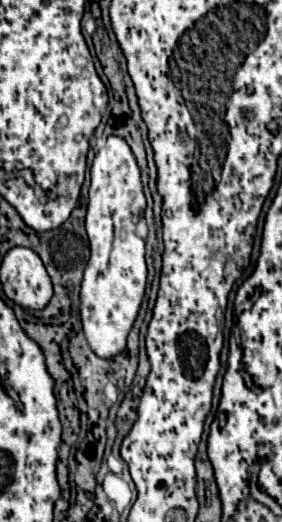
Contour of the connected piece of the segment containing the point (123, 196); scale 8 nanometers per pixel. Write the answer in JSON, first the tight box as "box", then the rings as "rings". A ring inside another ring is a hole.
{"box":[80,135,148,359],"rings":[[[110,135],[104,147],[96,153],[90,177],[86,233],[92,253],[81,283],[80,316],[90,349],[102,359],[112,359],[126,349],[126,337],[146,291],[148,269],[144,259],[144,239],[136,235],[134,223],[146,207],[146,197],[136,157],[128,143],[118,135]]]}

